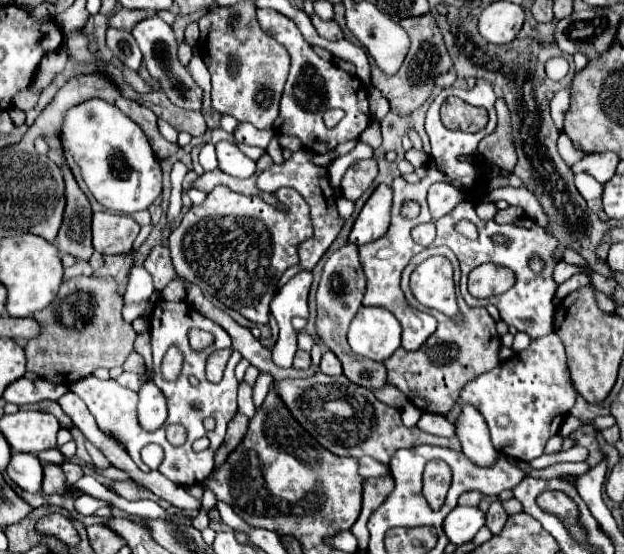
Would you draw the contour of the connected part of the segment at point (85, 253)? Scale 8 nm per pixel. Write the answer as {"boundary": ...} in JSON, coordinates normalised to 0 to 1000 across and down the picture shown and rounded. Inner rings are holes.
{"boundary":[[[101,300],[107,372],[101,408],[91,422],[88,444],[101,458],[114,458],[123,469],[143,469],[149,458],[146,444],[146,368],[139,354],[127,343],[114,307]]]}

